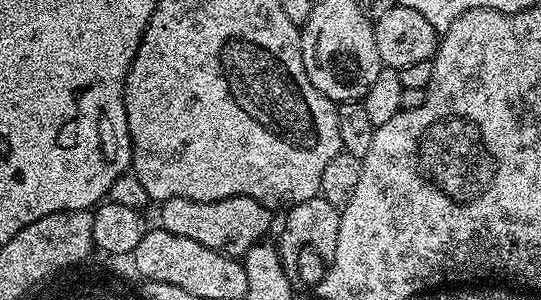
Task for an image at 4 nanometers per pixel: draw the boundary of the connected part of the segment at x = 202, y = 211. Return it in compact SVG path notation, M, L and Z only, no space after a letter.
M234 196L213 202L171 198L159 203L158 210L159 229L174 232L174 236L187 236L197 244L206 244L206 248L214 248L214 252L222 252L238 259L243 259L245 252L258 245L267 235L264 233L271 228L274 218L273 211L258 204L258 200L250 200L246 196Z

